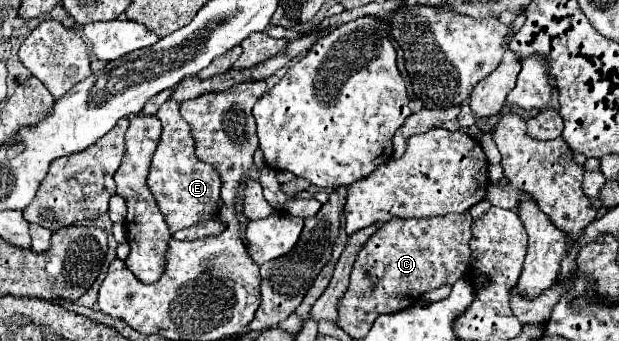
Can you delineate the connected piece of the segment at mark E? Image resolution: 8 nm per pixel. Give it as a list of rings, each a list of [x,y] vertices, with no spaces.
[[[166,100],[158,114],[162,122],[162,136],[156,146],[156,152],[152,156],[152,164],[148,170],[146,184],[158,204],[158,210],[162,212],[170,234],[194,226],[202,220],[210,220],[218,214],[218,200],[220,200],[220,176],[218,172],[206,164],[200,162],[194,154],[196,142],[190,136],[190,126],[180,116],[180,104],[174,100]]]

